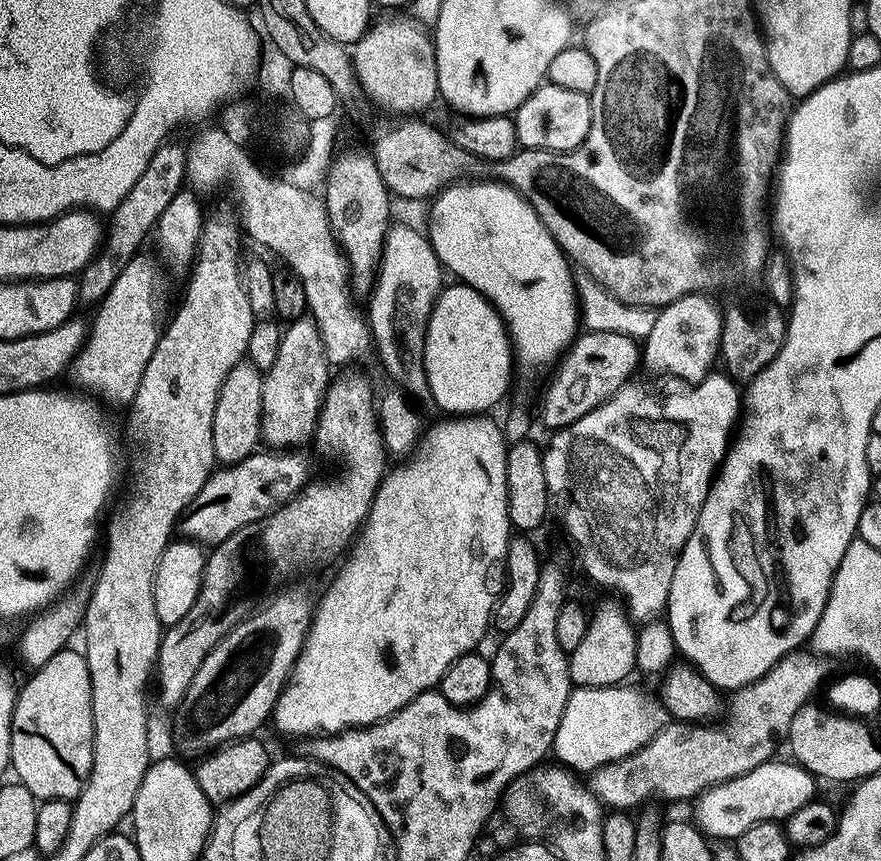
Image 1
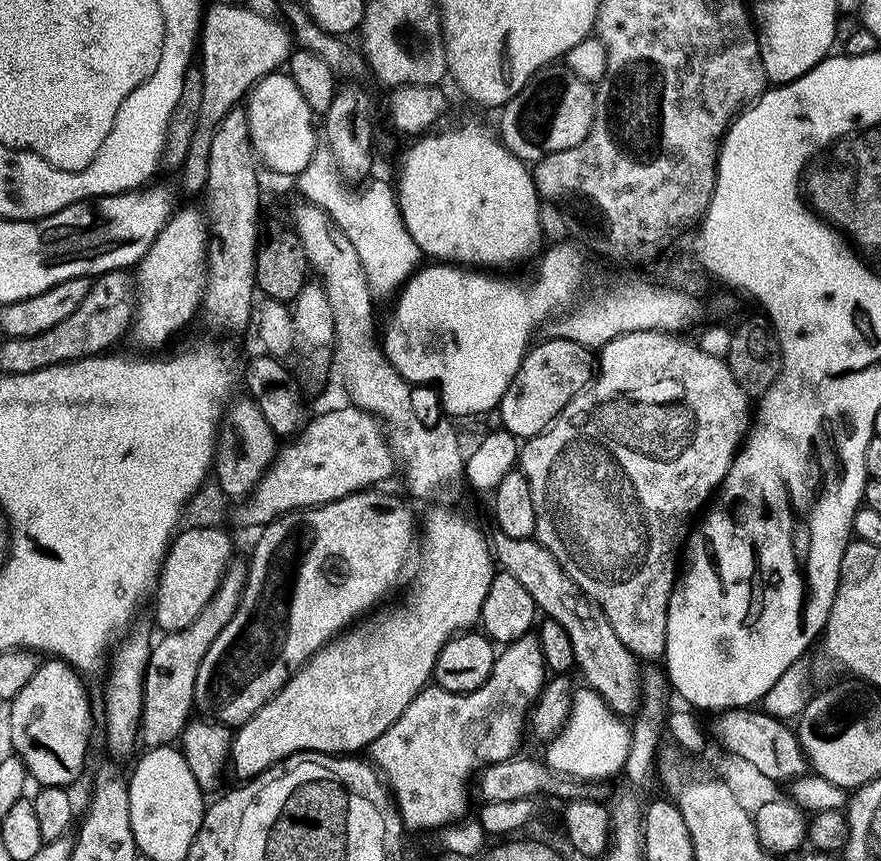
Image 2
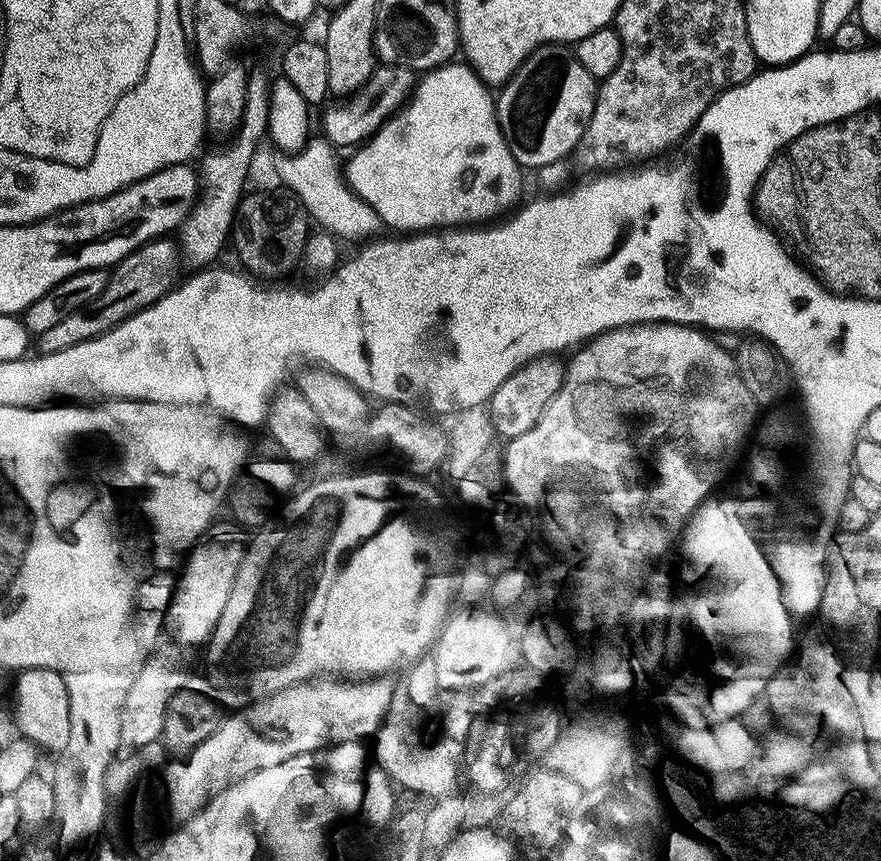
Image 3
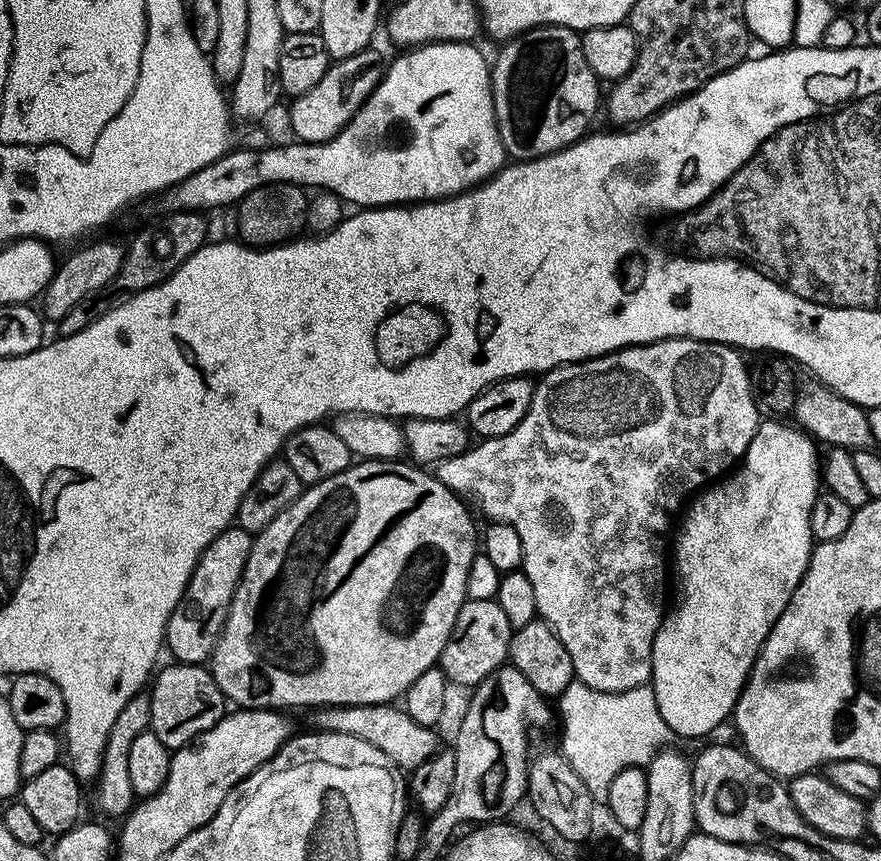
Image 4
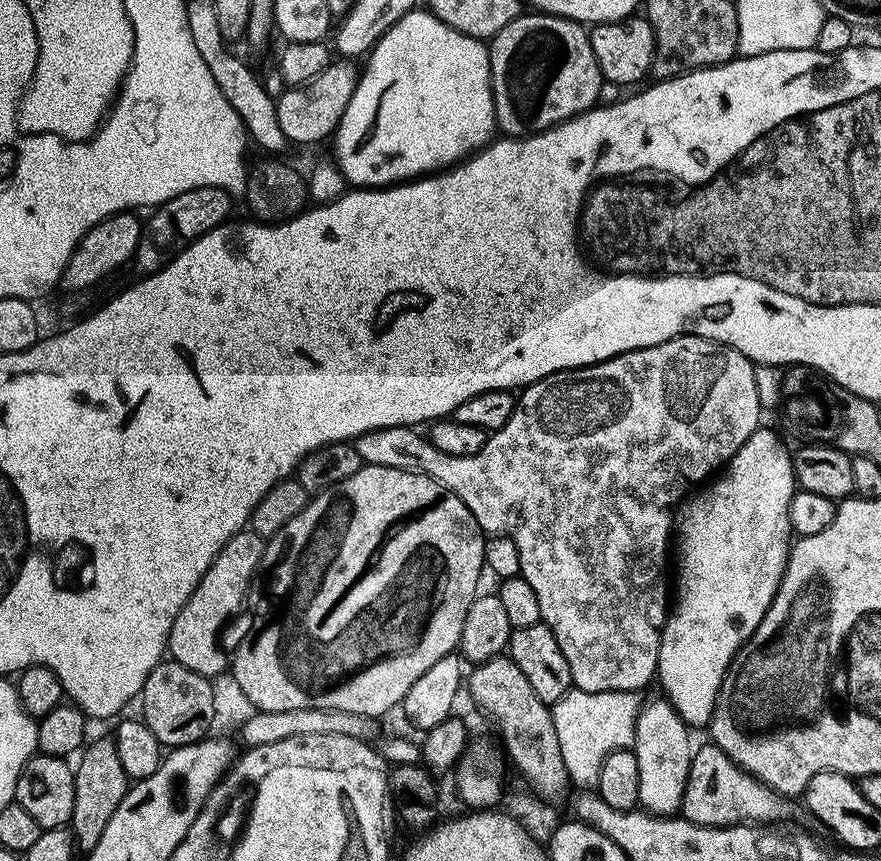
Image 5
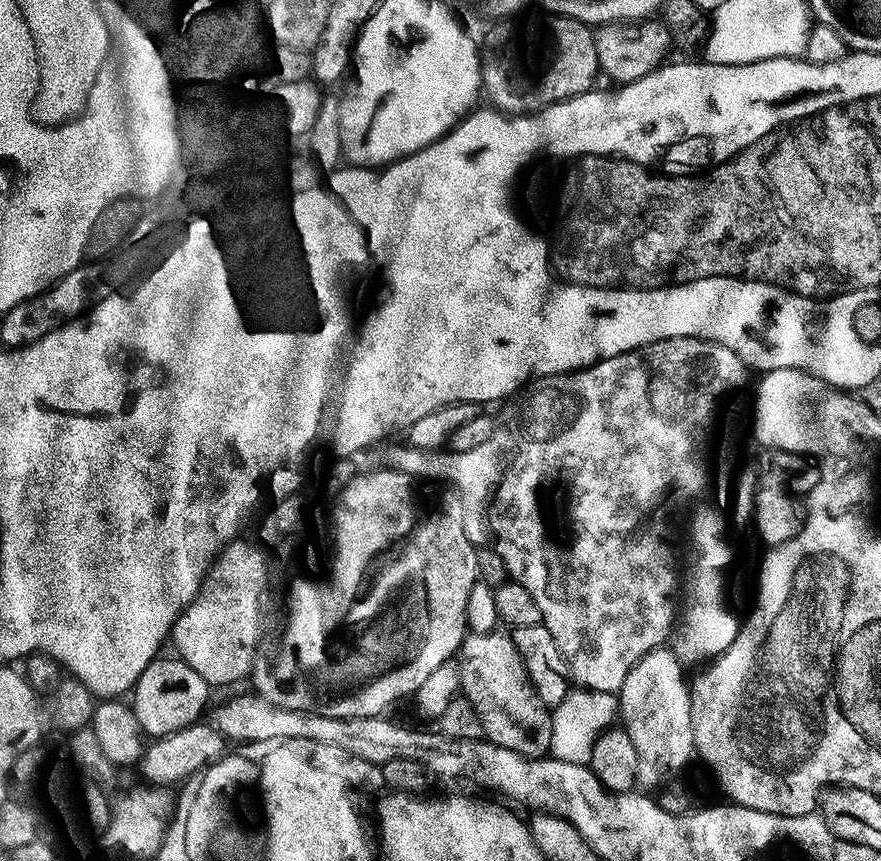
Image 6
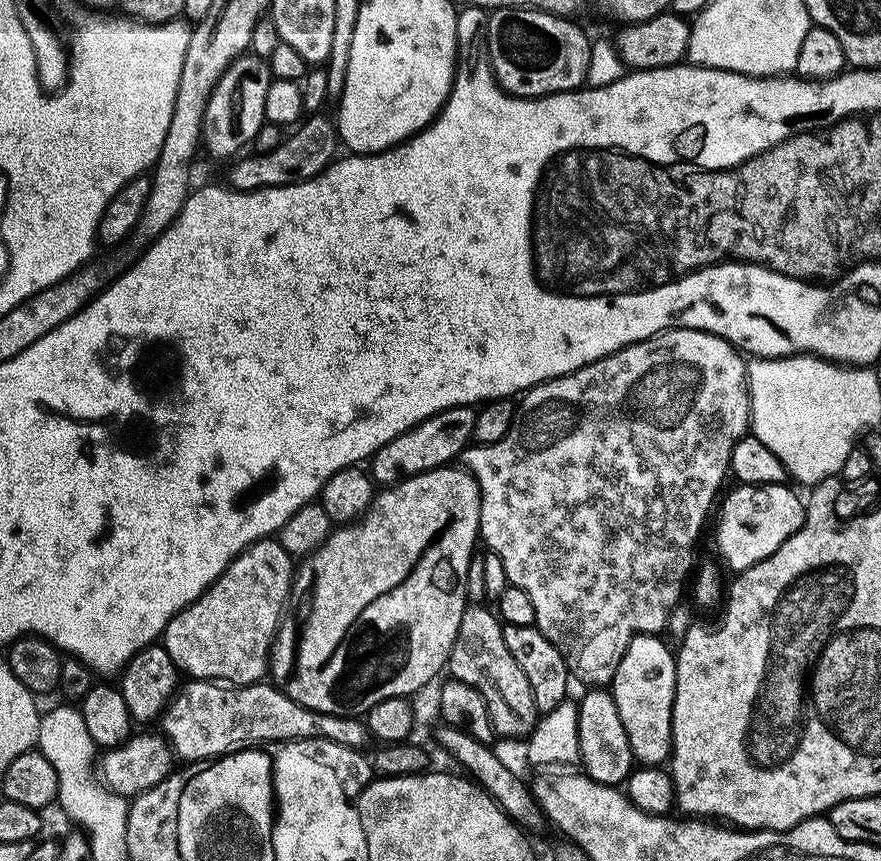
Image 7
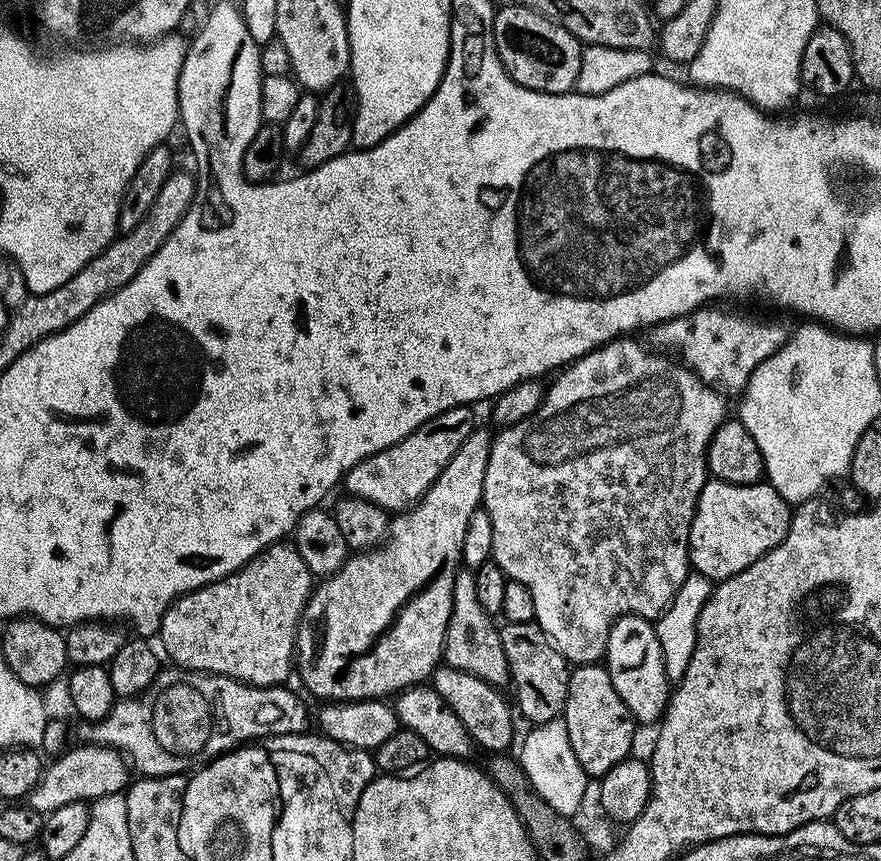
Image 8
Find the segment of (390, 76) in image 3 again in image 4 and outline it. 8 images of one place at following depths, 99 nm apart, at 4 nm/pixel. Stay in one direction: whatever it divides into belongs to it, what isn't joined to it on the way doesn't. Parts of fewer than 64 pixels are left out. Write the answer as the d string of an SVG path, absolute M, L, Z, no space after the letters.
M365 50L350 58L329 63L326 74L322 74L322 82L291 101L292 109L288 112L288 120L292 123L292 132L296 135L293 137L297 141L305 144L325 144L328 140L333 140L352 121L354 114L380 85L380 79L386 71L386 60L372 51Z

